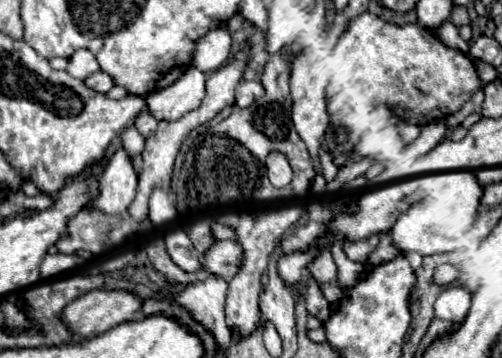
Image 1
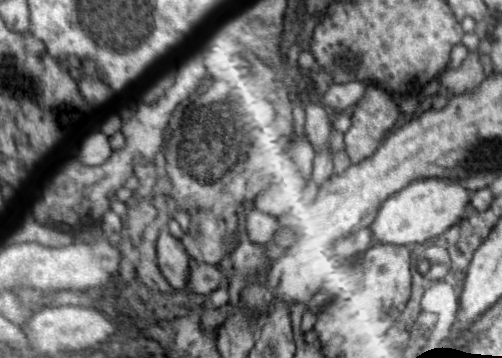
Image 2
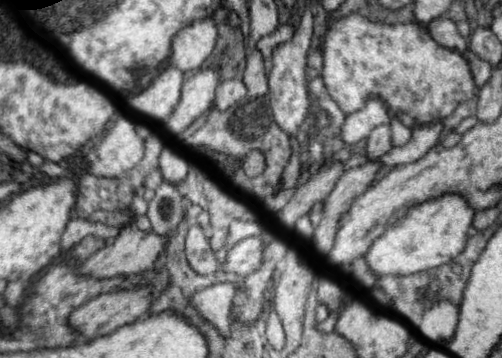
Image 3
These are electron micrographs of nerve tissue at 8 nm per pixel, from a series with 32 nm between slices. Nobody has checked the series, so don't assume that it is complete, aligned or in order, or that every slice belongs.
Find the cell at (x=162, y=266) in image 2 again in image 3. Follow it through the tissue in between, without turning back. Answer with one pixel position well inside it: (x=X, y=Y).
(x=201, y=259)

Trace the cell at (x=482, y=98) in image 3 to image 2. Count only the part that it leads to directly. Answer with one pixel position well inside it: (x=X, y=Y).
(x=467, y=80)

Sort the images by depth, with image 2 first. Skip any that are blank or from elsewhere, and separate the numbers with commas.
2, 1, 3

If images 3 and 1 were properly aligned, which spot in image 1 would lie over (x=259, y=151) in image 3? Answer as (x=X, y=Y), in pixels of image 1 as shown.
(x=282, y=158)

